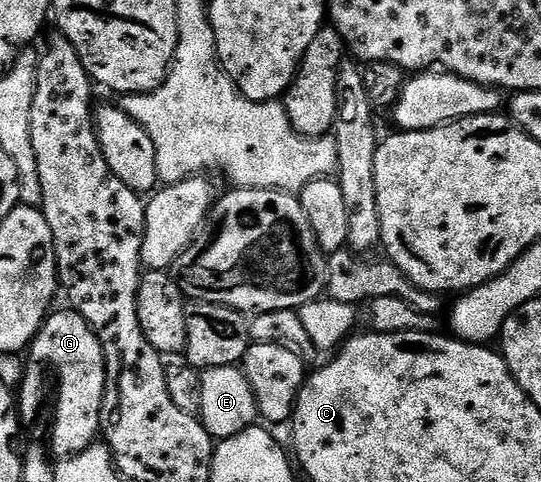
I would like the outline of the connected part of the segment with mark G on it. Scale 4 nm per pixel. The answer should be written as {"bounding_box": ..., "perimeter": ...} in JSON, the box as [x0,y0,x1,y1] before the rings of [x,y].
{"bounding_box":[29,310,107,459],"perimeter":[[[57,310],[48,313],[46,322],[29,347],[29,355],[35,362],[52,366],[59,377],[59,395],[55,398],[55,419],[51,422],[49,450],[52,455],[65,459],[85,452],[96,445],[100,437],[99,417],[107,387],[107,365],[103,345],[101,340],[97,340],[91,325],[76,310]]]}

